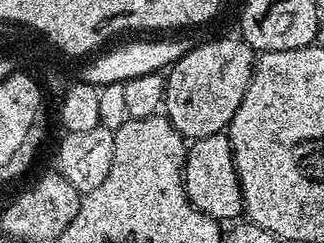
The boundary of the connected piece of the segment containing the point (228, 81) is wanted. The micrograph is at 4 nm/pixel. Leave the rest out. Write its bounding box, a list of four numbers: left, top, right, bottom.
[164,37,255,139]

